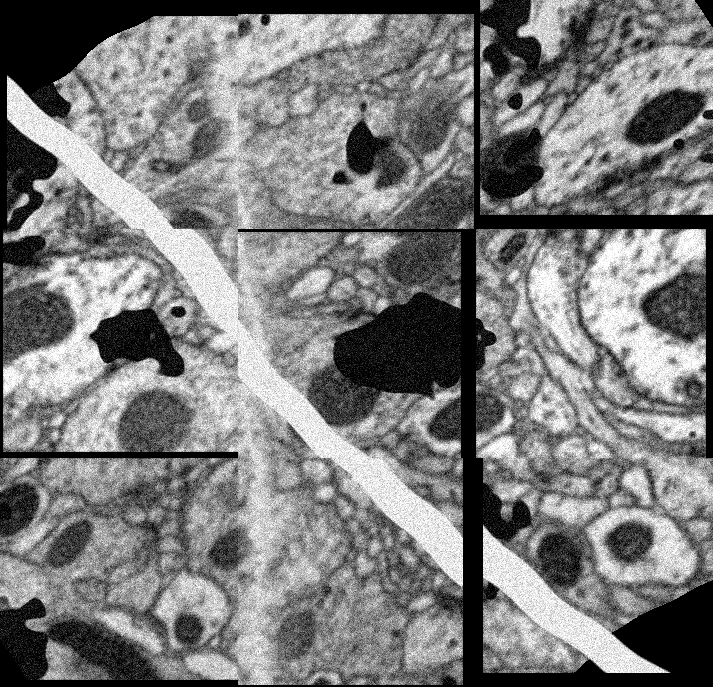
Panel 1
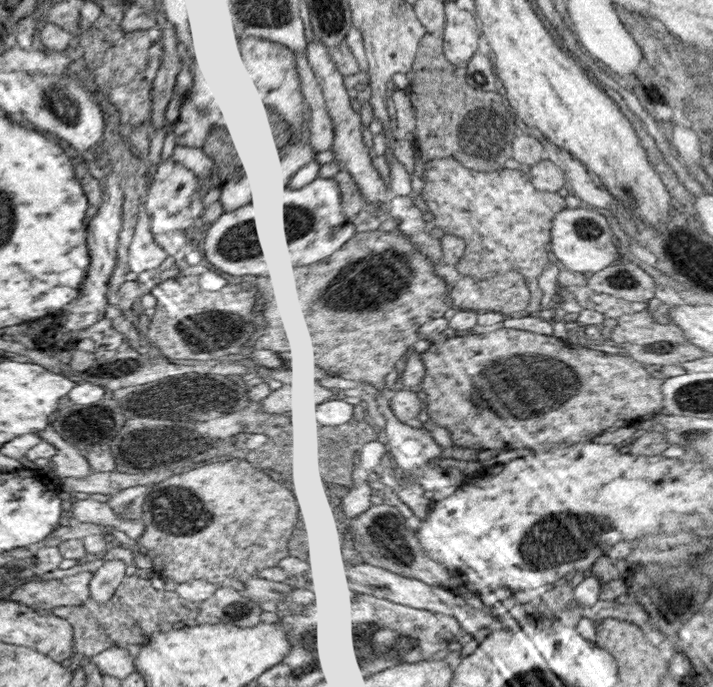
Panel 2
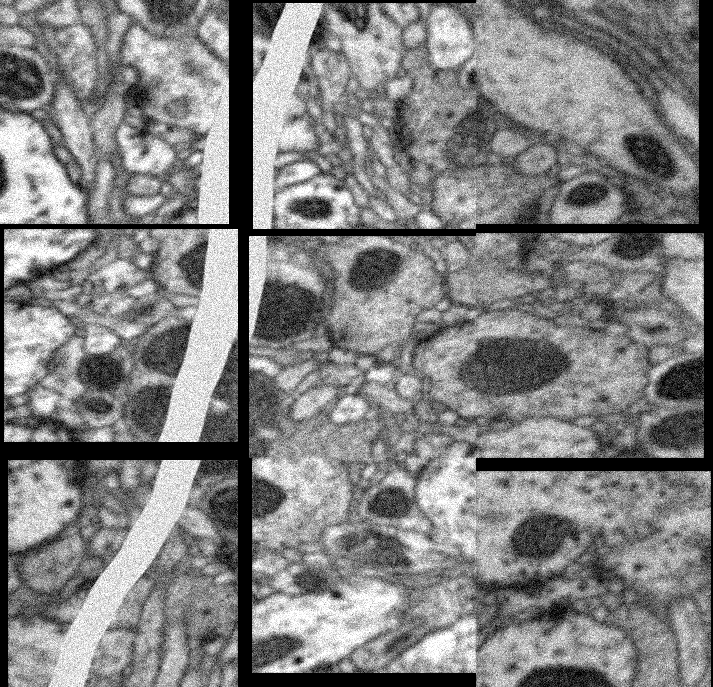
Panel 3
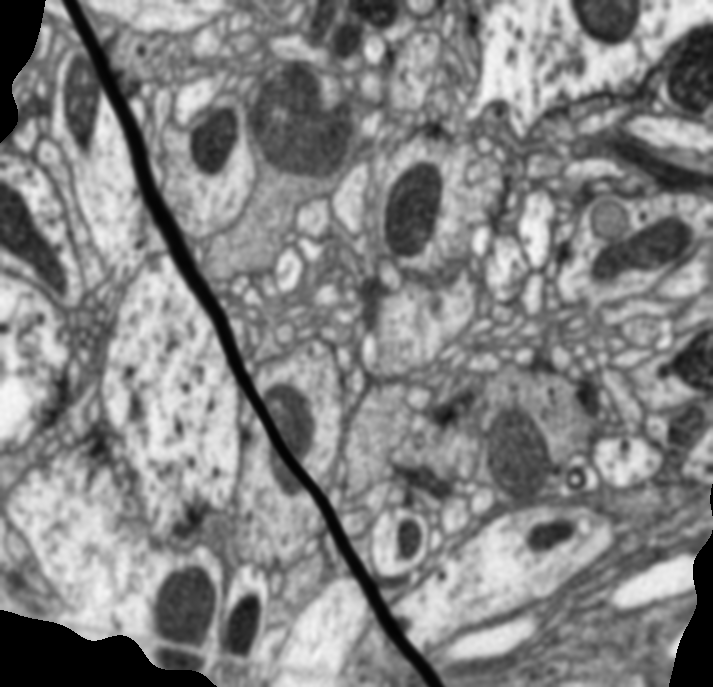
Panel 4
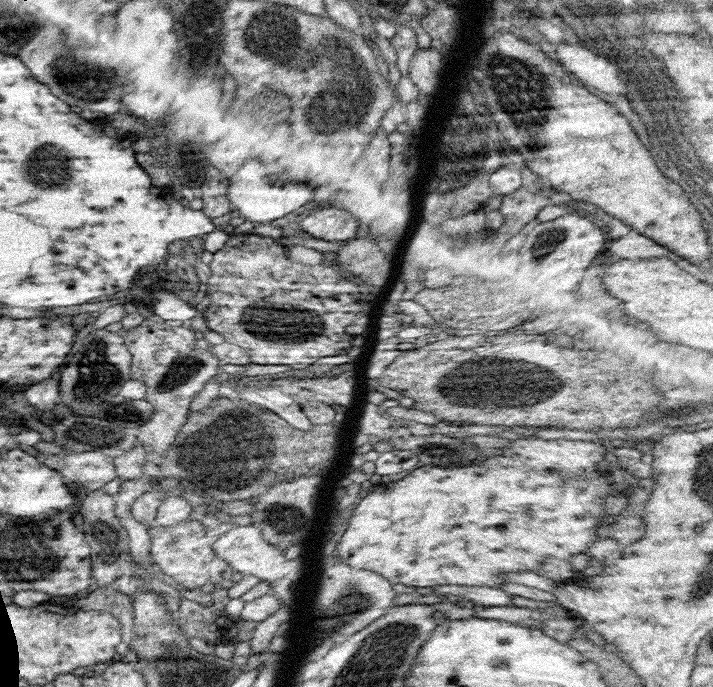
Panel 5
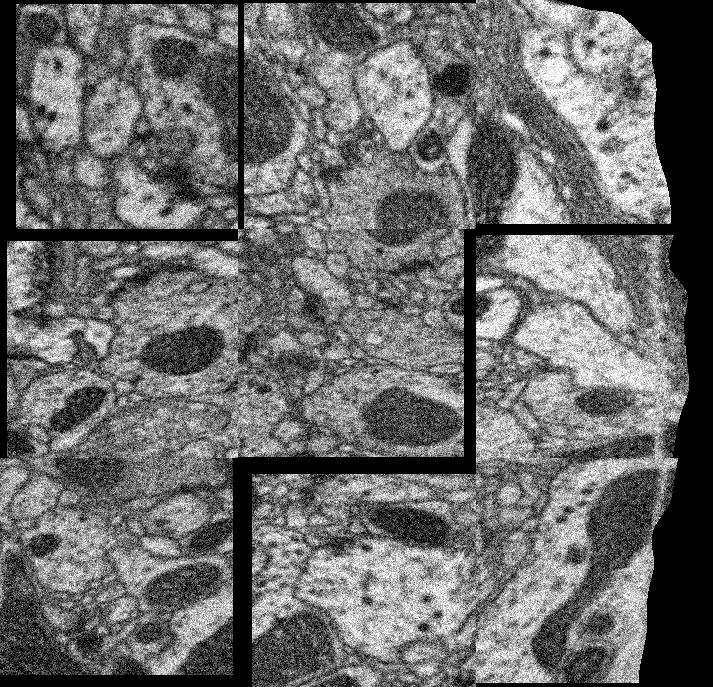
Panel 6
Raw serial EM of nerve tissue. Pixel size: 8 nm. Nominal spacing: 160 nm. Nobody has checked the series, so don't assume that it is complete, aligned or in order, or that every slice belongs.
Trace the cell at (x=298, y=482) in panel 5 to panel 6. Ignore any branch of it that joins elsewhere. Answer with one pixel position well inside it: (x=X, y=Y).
(x=177, y=517)

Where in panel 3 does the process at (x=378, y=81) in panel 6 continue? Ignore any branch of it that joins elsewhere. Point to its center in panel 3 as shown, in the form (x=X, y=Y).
(x=449, y=38)

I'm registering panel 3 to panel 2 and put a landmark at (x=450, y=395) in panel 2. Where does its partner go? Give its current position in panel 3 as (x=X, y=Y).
(x=452, y=378)

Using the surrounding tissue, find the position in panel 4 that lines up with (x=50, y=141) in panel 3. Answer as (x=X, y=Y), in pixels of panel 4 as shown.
(x=615, y=95)

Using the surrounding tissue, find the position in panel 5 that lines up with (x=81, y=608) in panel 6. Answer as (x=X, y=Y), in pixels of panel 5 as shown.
(x=216, y=606)

